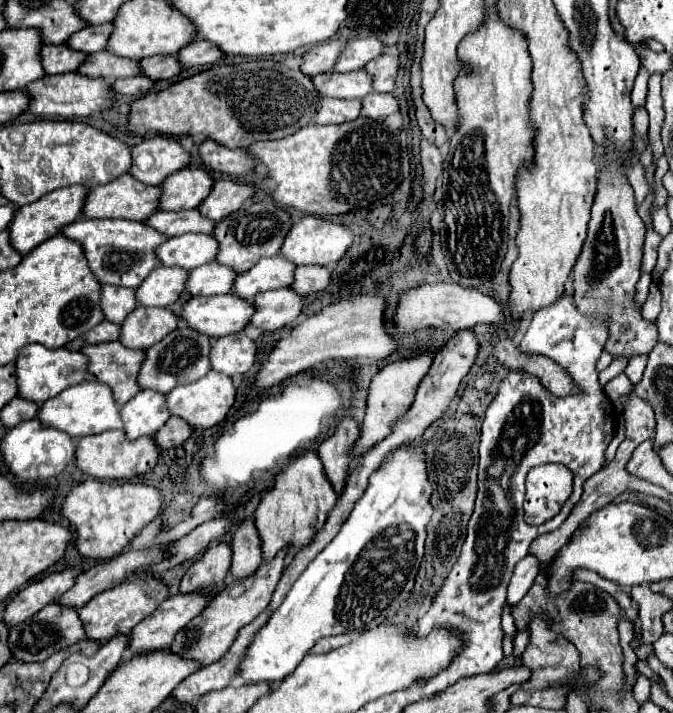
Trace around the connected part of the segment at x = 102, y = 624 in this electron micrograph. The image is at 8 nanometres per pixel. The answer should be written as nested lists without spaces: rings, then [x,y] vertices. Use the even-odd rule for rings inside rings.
[[[145,573],[141,577],[133,575],[133,577],[129,577],[129,581],[117,585],[113,591],[109,589],[105,593],[99,593],[97,597],[93,597],[93,601],[89,601],[87,605],[83,605],[79,609],[79,615],[85,623],[87,637],[105,643],[111,637],[115,637],[117,633],[129,633],[139,621],[149,617],[167,597],[169,597],[169,589],[159,577],[155,577],[151,573]]]

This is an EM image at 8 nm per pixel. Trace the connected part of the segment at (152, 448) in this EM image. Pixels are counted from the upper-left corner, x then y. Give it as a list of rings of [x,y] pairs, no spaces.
[[[105,431],[99,435],[87,435],[79,439],[77,445],[77,465],[81,471],[95,479],[131,479],[143,475],[157,465],[159,447],[153,437],[141,437],[129,441],[125,431]]]

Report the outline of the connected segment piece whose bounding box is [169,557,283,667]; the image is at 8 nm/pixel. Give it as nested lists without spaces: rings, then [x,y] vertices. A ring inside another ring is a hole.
[[[277,557],[277,561],[265,561],[253,577],[247,577],[245,581],[229,581],[229,585],[223,589],[223,593],[217,595],[207,605],[207,609],[203,609],[195,619],[191,619],[175,635],[173,643],[169,645],[169,651],[179,657],[193,659],[201,667],[207,667],[207,665],[219,661],[225,655],[225,651],[231,647],[231,643],[235,641],[239,629],[245,627],[247,623],[251,623],[257,615],[261,615],[265,611],[265,607],[269,605],[271,595],[275,591],[275,585],[281,579],[281,573],[283,573],[283,565],[281,565],[281,557]]]

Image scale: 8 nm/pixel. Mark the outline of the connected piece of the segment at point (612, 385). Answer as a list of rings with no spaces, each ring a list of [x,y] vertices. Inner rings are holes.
[[[619,375],[619,377],[611,379],[603,389],[609,395],[609,399],[619,399],[621,395],[631,395],[631,387],[633,387],[633,383],[627,379],[627,375]]]

